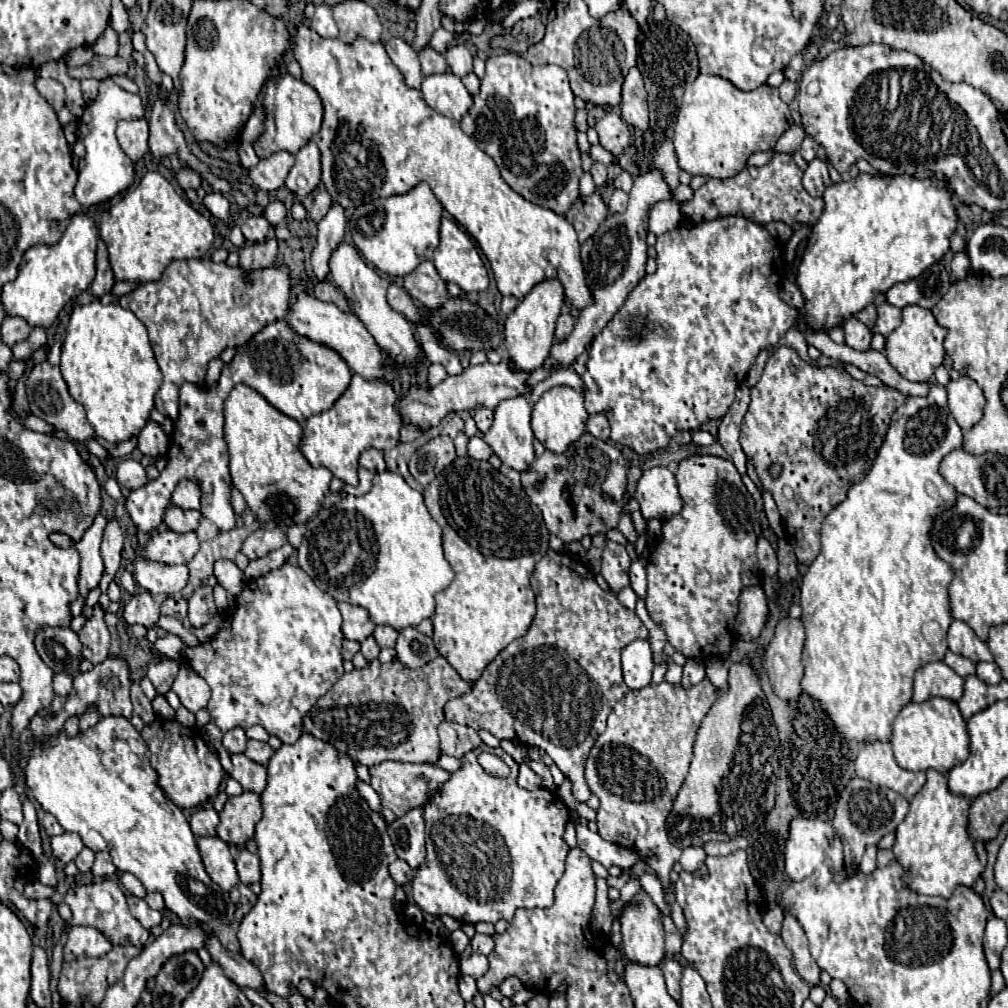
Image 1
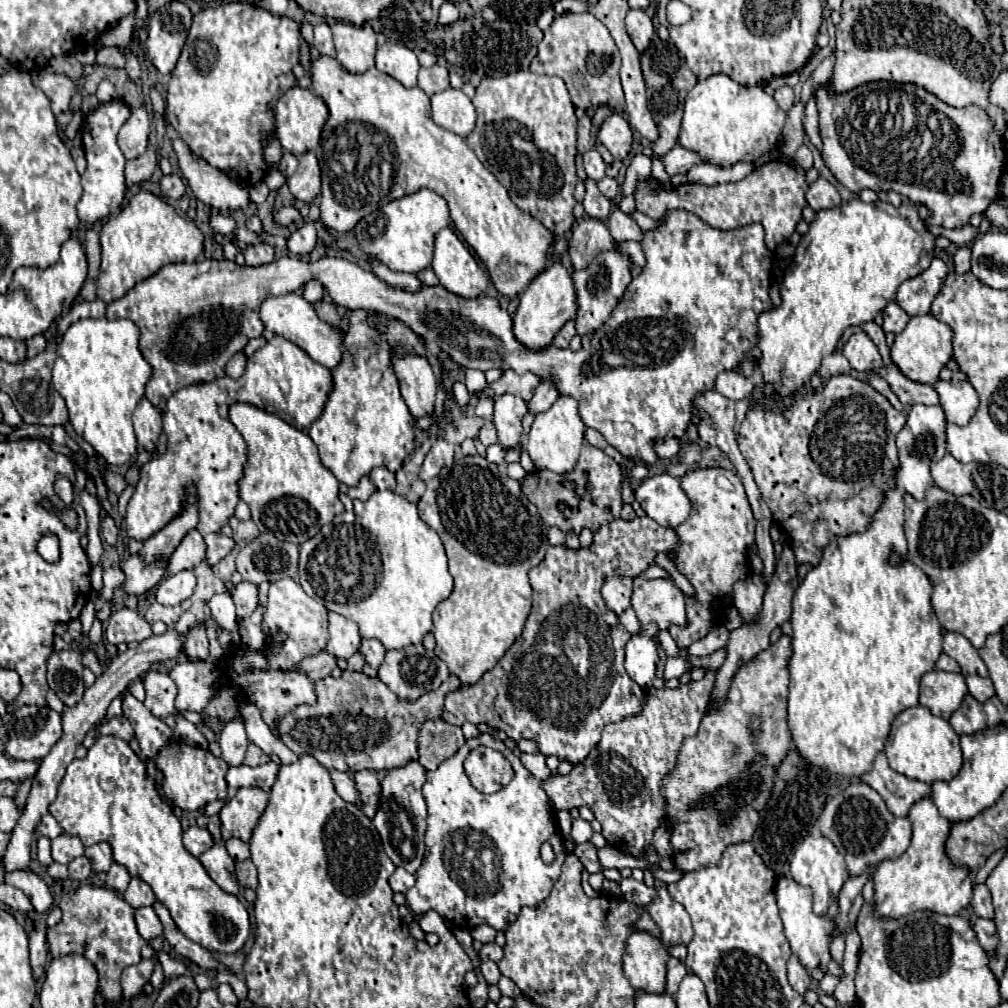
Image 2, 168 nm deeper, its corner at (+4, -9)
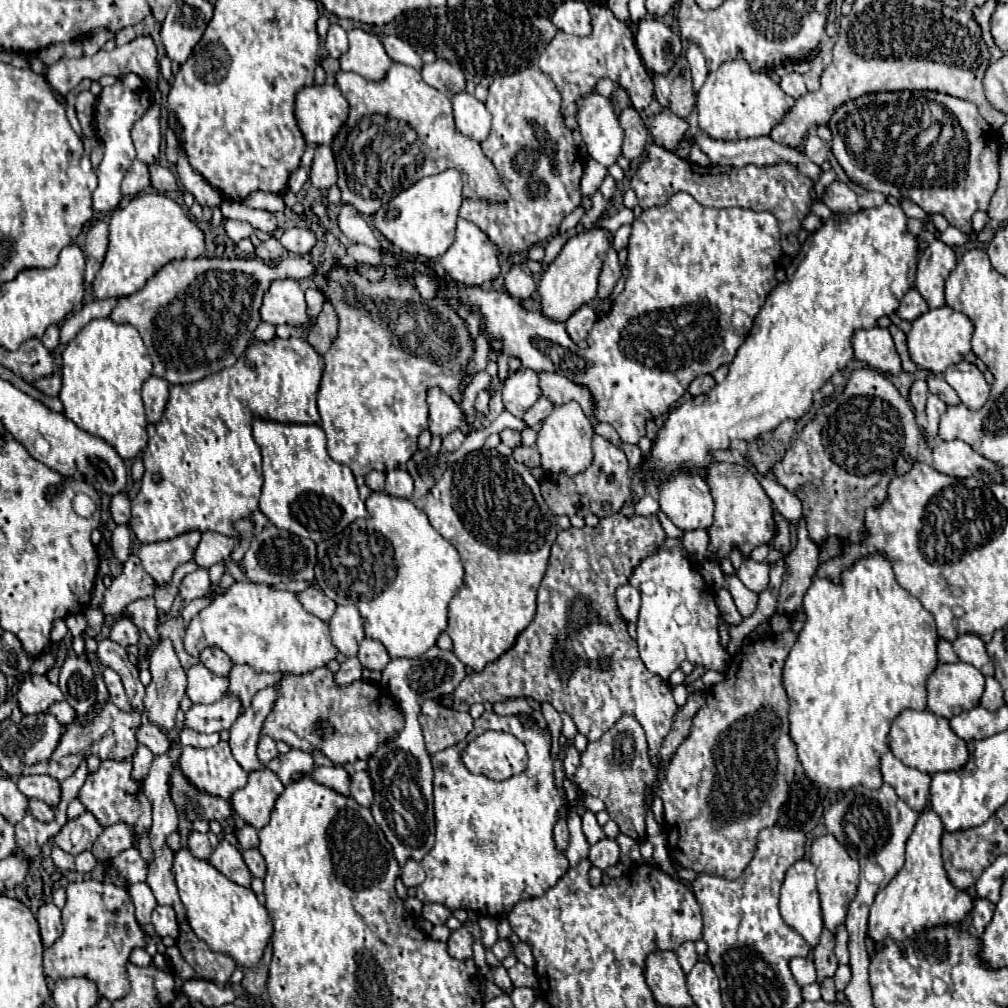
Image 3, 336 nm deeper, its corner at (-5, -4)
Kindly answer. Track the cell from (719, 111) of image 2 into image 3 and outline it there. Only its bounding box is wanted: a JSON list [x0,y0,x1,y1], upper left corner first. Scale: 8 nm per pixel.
[697,59,795,141]

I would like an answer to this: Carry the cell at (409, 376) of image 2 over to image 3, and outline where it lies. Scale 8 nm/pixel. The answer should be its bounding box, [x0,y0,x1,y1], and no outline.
[427,387,463,437]

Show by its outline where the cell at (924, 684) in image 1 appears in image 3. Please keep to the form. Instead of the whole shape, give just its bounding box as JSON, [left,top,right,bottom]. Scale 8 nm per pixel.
[927,663,985,719]

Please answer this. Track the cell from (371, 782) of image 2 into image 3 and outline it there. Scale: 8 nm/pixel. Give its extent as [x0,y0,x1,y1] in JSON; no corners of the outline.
[351,771,373,807]

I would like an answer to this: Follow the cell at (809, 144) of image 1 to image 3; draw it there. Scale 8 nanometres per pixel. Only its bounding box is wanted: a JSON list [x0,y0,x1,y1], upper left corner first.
[805,131,825,165]

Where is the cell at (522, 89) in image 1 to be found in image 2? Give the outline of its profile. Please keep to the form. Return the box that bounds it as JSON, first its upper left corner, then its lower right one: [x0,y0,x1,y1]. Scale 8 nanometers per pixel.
[466,70,578,238]

